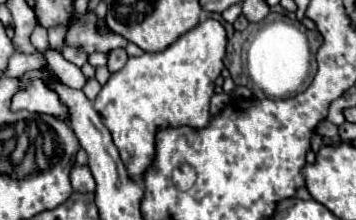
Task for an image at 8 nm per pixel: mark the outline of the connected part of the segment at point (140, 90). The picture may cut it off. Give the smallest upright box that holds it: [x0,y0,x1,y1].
[95,21,225,179]

